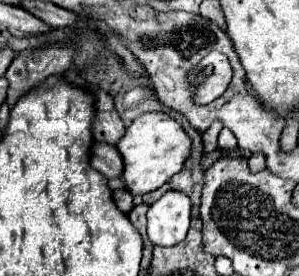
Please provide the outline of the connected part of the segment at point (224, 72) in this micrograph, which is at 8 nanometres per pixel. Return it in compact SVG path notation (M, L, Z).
M218 51L208 53L200 61L200 65L190 73L190 77L196 77L196 73L200 69L204 69L204 67L212 67L214 73L198 87L198 91L196 91L196 103L198 105L206 105L206 103L218 99L226 91L226 87L228 87L228 83L232 79L232 67L230 67L226 55L222 55Z

